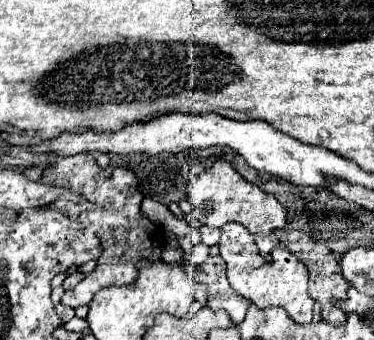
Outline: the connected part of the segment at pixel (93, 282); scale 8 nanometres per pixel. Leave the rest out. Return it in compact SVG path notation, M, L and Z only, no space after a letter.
M81 153L73 157L57 157L43 169L39 181L75 191L85 197L89 207L95 209L85 213L85 225L89 228L89 234L93 233L99 238L102 246L101 257L97 259L97 267L93 269L93 273L85 275L85 279L77 287L65 291L65 295L61 297L63 305L75 309L79 305L87 305L93 295L107 285L131 285L137 279L137 259L161 259L161 231L141 213L143 195L137 189L135 173L127 167L109 165L107 169L99 169L95 167L91 153Z

